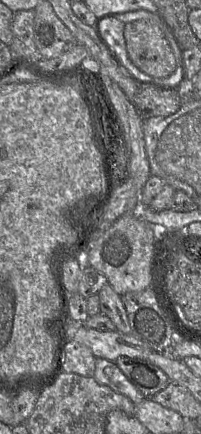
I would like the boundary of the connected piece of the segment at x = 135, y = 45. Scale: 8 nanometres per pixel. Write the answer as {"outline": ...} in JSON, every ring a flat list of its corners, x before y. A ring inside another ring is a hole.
{"outline":[[135,20,125,24,126,49,132,63,154,78,172,75,177,62,161,24]]}

